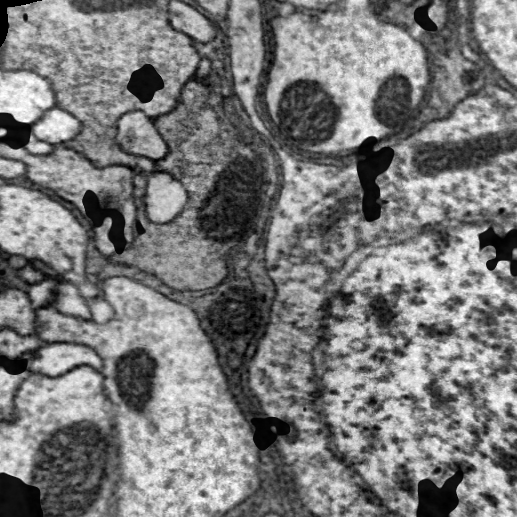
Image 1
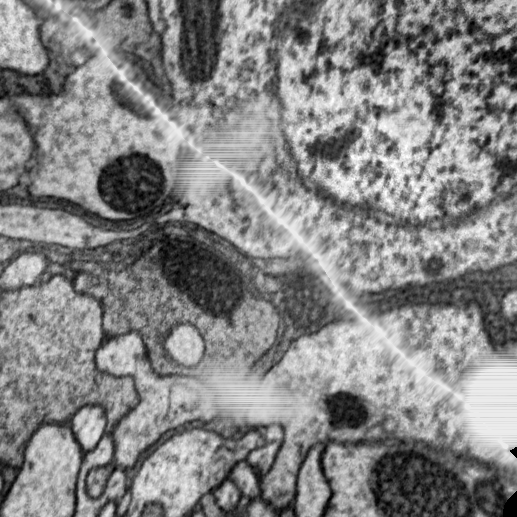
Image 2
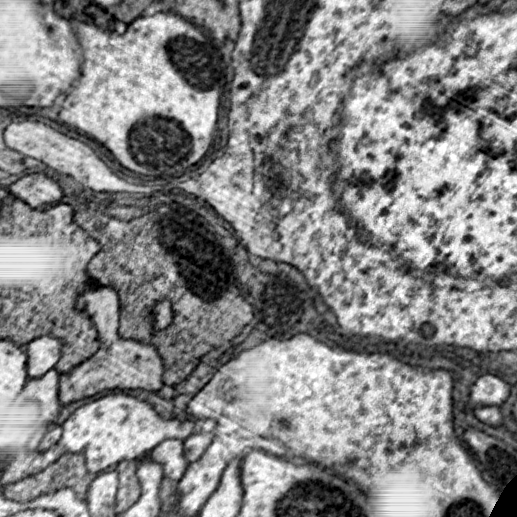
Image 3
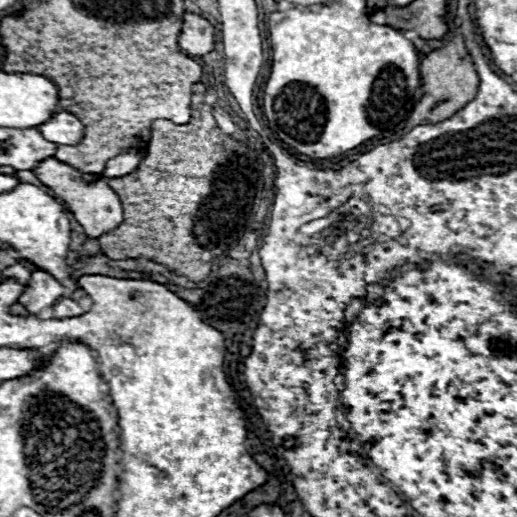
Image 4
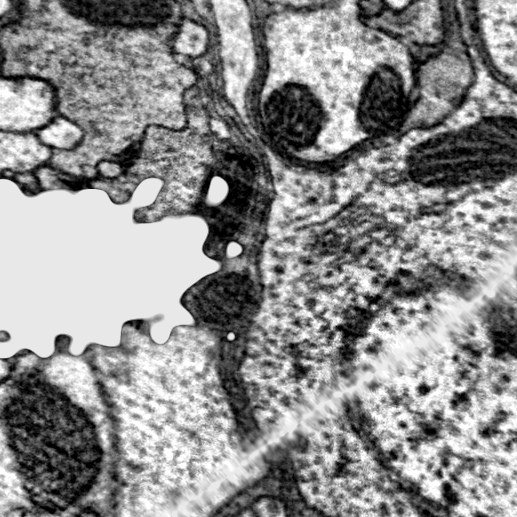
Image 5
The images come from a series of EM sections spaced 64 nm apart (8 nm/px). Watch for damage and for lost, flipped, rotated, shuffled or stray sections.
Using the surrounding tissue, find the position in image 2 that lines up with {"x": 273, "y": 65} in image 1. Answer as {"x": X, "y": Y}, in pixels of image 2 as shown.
{"x": 78, "y": 204}

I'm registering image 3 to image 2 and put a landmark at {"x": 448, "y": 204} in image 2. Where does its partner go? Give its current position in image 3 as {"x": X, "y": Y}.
{"x": 458, "y": 274}

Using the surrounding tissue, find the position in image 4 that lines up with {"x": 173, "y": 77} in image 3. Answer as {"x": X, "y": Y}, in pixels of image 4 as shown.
{"x": 366, "y": 89}

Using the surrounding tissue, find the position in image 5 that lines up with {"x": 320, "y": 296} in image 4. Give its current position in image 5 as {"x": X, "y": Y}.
{"x": 316, "y": 299}

